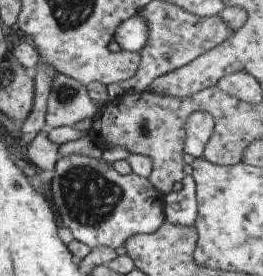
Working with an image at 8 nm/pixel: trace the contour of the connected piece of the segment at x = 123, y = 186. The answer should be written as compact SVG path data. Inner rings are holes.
M79 155L58 158L53 169L49 189L54 209L72 237L89 248L106 246L114 250L130 236L154 233L164 222L163 196L145 178L132 172L118 175L111 164Z

